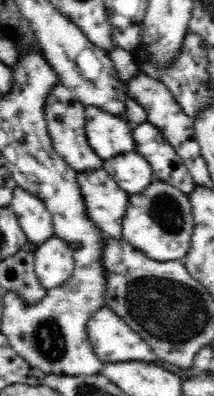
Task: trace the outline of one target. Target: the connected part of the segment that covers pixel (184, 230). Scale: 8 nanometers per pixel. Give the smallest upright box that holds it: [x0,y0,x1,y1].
[121,180,195,261]

